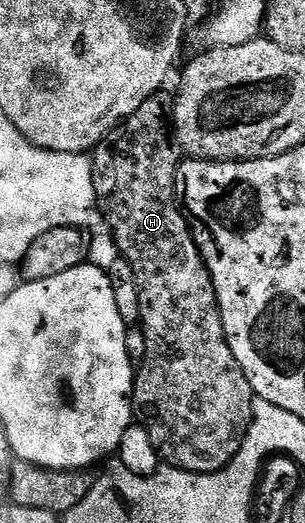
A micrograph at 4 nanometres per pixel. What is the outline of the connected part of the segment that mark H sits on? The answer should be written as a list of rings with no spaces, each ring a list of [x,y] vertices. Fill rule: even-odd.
[[[167,91],[157,92],[149,99],[145,99],[145,103],[141,103],[141,107],[137,107],[137,111],[132,117],[127,118],[102,143],[95,146],[91,170],[93,171],[97,208],[102,213],[103,220],[117,243],[122,260],[131,264],[131,269],[135,272],[135,281],[139,284],[139,321],[143,324],[140,326],[145,335],[145,351],[141,354],[140,361],[143,362],[140,365],[138,362],[137,372],[133,377],[134,420],[147,430],[153,447],[170,468],[183,469],[186,473],[216,473],[224,469],[225,466],[230,465],[231,460],[241,451],[243,441],[247,437],[247,431],[251,428],[253,394],[249,379],[245,379],[245,371],[241,371],[237,359],[233,359],[233,351],[229,351],[229,343],[225,339],[225,331],[221,323],[213,279],[210,271],[207,270],[206,263],[203,261],[201,251],[197,247],[195,237],[191,234],[191,226],[187,224],[187,218],[184,210],[181,208],[180,194],[175,188],[177,175],[179,174],[181,153],[175,142],[174,115],[175,97],[172,94],[167,94]]]

